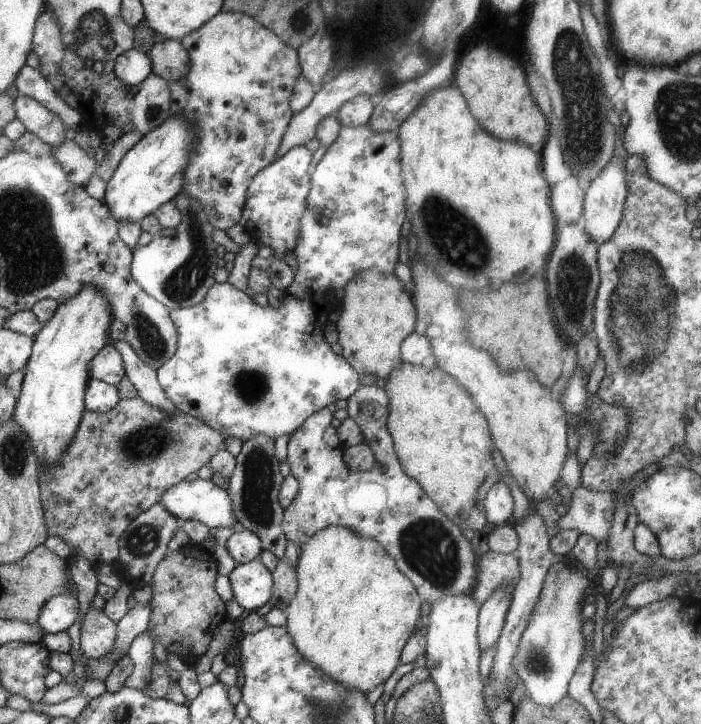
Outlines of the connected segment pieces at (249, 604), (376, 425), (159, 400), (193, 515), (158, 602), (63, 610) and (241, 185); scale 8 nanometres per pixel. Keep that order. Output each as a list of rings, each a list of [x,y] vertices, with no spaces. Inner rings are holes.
[[[257,559],[235,564],[228,574],[233,600],[243,610],[253,610],[269,600],[272,576]]]
[[[361,385],[346,400],[348,416],[359,426],[363,440],[374,452],[375,464],[365,472],[350,471],[342,460],[342,442],[339,440],[331,407],[319,408],[309,414],[289,435],[286,459],[290,474],[298,480],[298,490],[291,502],[283,508],[281,530],[287,541],[302,545],[318,530],[327,526],[343,526],[355,530],[361,538],[371,538],[383,546],[387,556],[395,562],[397,570],[415,586],[423,601],[435,602],[441,596],[468,596],[475,586],[477,561],[463,537],[460,528],[437,508],[421,490],[418,482],[407,476],[395,454],[393,441],[387,430],[389,403],[385,391],[375,385]]]
[[[124,340],[113,342],[112,346],[121,356],[124,376],[135,386],[135,390],[143,398],[143,402],[147,402],[151,406],[159,406],[161,410],[167,410],[168,415],[173,414],[173,410],[176,410],[176,408],[159,386],[156,370],[149,368],[147,364],[143,364],[143,361]]]
[[[196,479],[192,481],[181,480],[163,490],[157,504],[163,506],[169,514],[178,519],[202,522],[207,528],[231,528],[235,524],[235,514],[231,508],[231,498],[228,490],[215,486],[212,480]]]
[[[184,544],[175,551],[166,550],[151,577],[151,612],[147,629],[157,636],[167,653],[177,654],[187,665],[192,665],[205,654],[213,630],[228,619],[225,604],[213,587],[216,565],[213,555],[205,548]]]
[[[68,595],[53,596],[39,608],[36,623],[44,633],[55,634],[61,630],[69,630],[77,618],[77,612],[77,599]]]
[[[219,11],[215,16],[207,19],[207,22],[204,22],[197,30],[183,35],[183,38],[180,38],[179,41],[188,54],[189,70],[183,78],[168,82],[169,98],[171,98],[169,114],[173,114],[173,116],[177,116],[177,118],[183,118],[185,122],[191,122],[191,130],[193,130],[193,134],[195,134],[195,136],[193,136],[193,138],[195,138],[195,146],[193,146],[191,158],[189,158],[185,170],[183,170],[183,184],[181,184],[180,192],[181,194],[187,194],[187,196],[195,198],[195,200],[201,204],[203,212],[207,214],[209,224],[211,224],[213,228],[225,232],[228,228],[233,226],[233,224],[238,223],[245,200],[245,188],[247,188],[249,178],[264,166],[271,163],[273,158],[275,158],[275,151],[279,146],[281,137],[293,113],[289,106],[289,96],[291,96],[293,84],[295,84],[295,80],[297,80],[301,72],[297,60],[297,52],[293,50],[291,46],[287,46],[287,43],[283,42],[281,38],[275,36],[271,30],[261,26],[254,18],[239,12]]]

